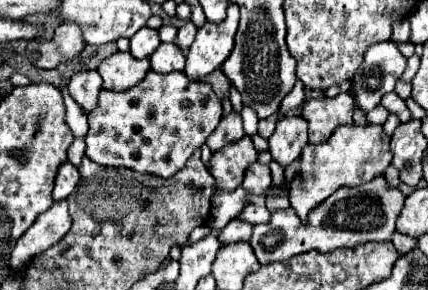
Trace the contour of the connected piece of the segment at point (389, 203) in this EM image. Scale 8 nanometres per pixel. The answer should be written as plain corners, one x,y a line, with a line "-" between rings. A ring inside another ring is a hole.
384,174
374,176
370,182
360,186
344,186
338,188
330,198
326,198
318,208
310,210
310,216
306,222
298,218
294,208
276,210
270,216
270,222
256,224
250,246
256,252
256,258
260,264
276,262
276,260
290,260
296,254
318,250
318,252
332,252
336,248
354,248
366,242
386,242
396,232
394,224
402,210
404,194
398,188
388,186
-
278,236
278,242
274,244
272,238

